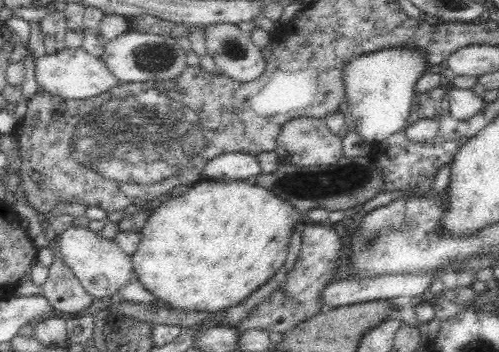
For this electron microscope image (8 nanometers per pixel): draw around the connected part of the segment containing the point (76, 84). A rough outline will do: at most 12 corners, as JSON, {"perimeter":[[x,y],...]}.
{"perimeter":[[84,48],[36,58],[41,91],[83,100],[122,84]]}

